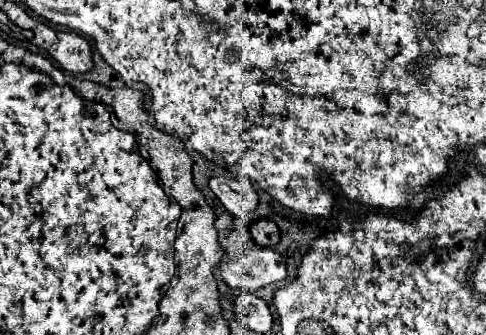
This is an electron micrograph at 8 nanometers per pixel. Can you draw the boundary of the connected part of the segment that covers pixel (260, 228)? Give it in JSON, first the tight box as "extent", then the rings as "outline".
{"extent":[251,219,279,247],"outline":[[[259,219],[251,225],[251,235],[253,241],[259,247],[275,247],[279,243],[279,229],[271,219]]]}

